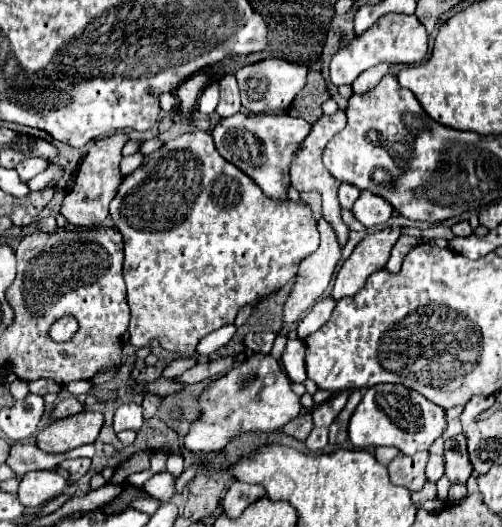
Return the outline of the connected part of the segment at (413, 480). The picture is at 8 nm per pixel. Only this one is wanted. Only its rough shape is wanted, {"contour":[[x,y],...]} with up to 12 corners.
{"contour":[[428,451],[398,453],[388,465],[394,485],[420,491]]}

